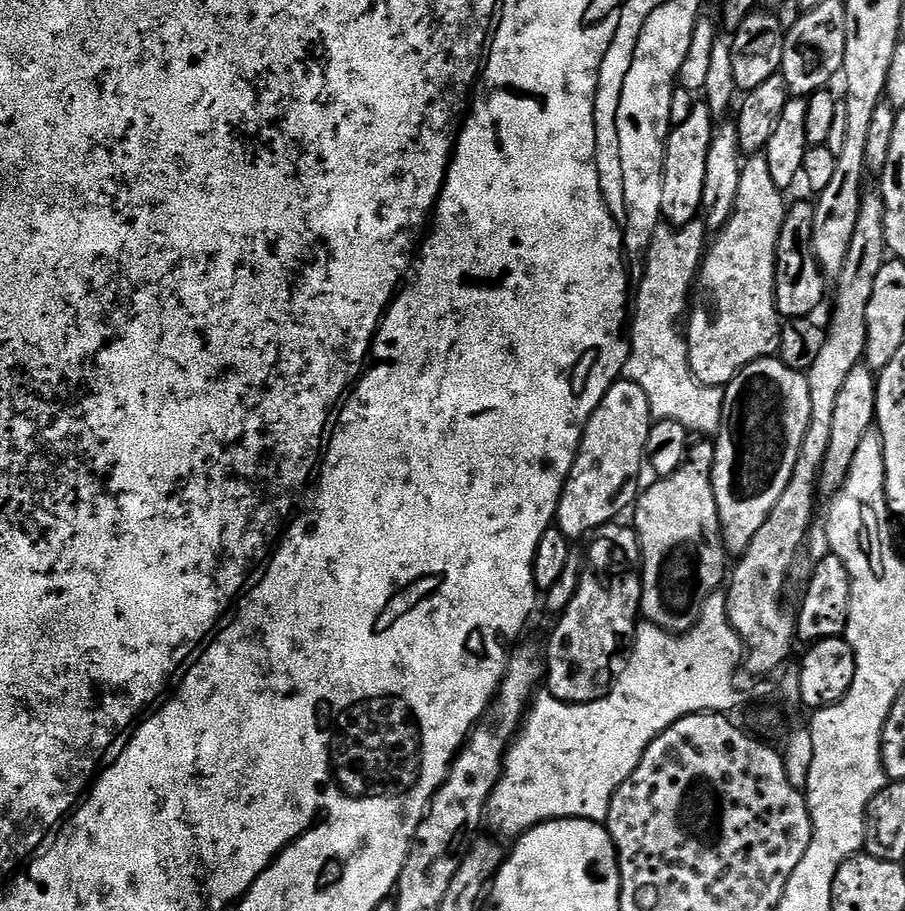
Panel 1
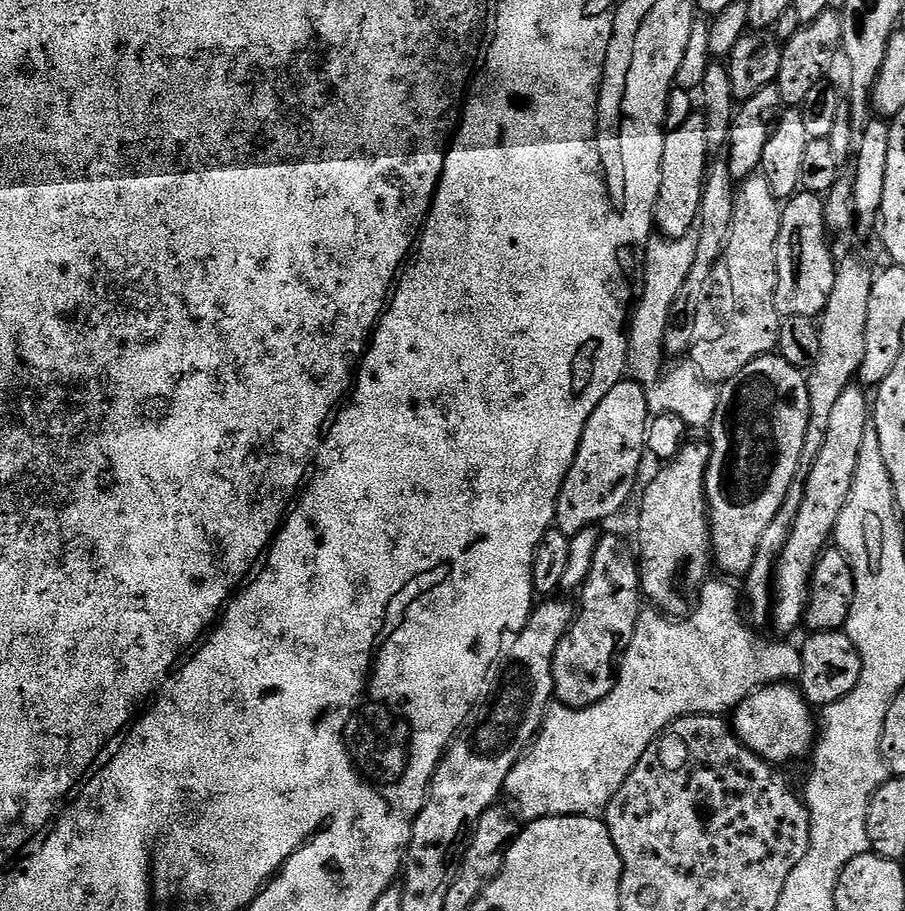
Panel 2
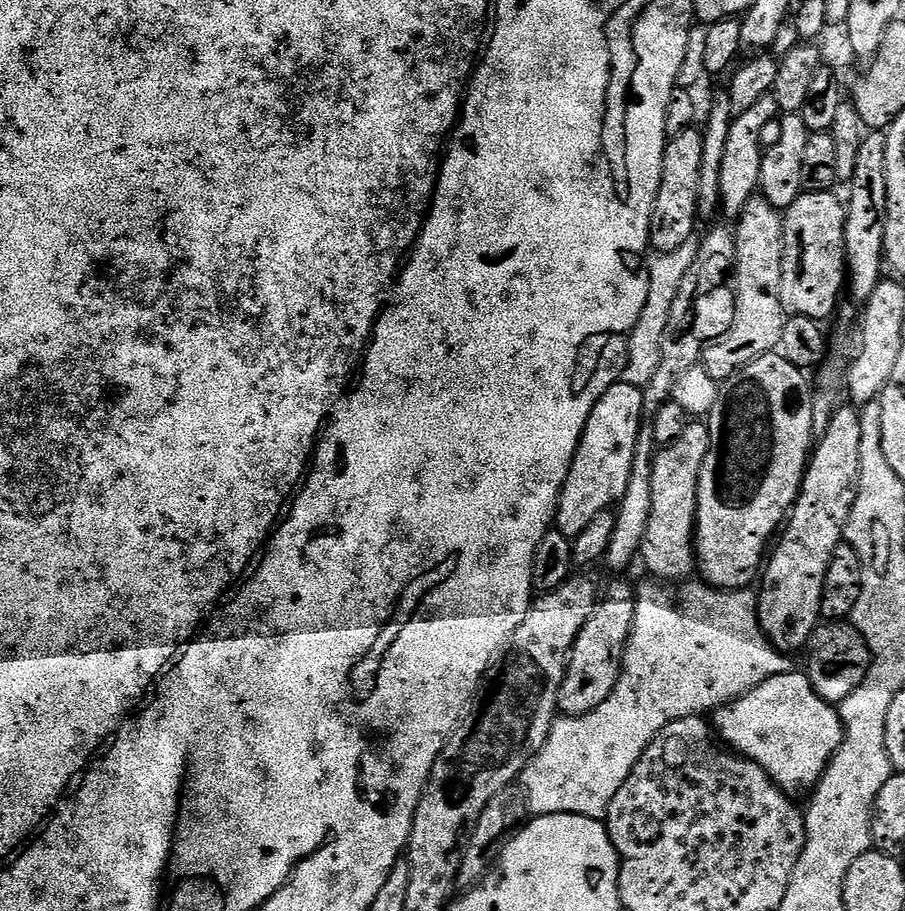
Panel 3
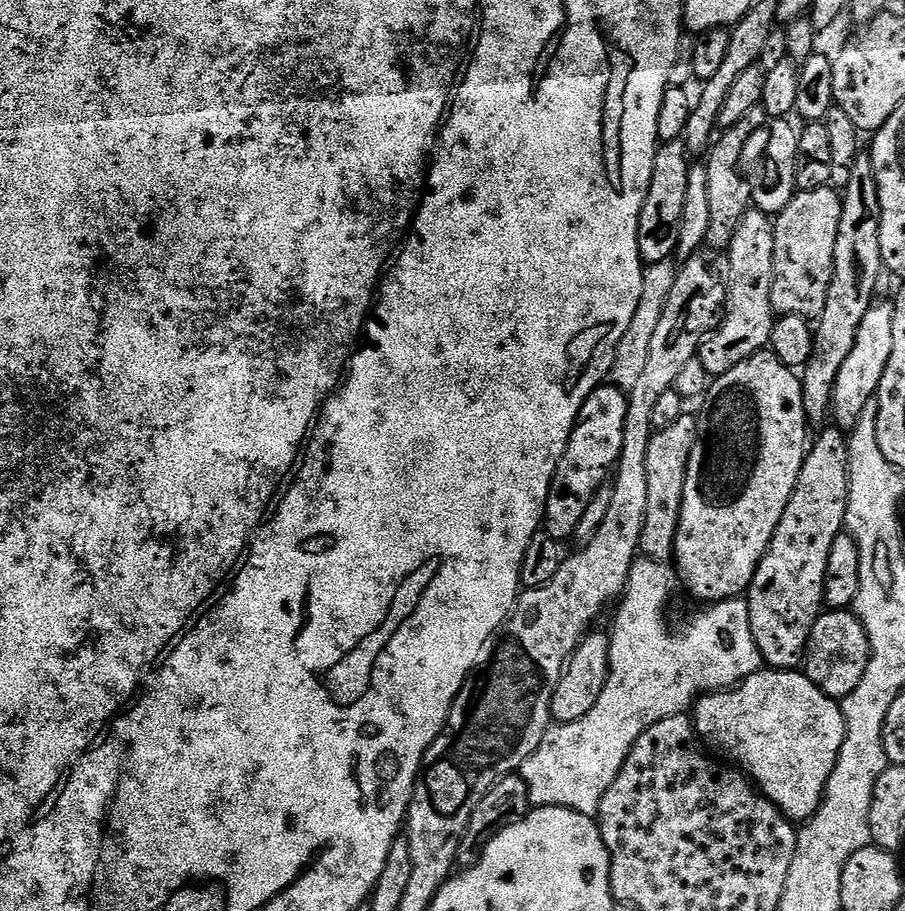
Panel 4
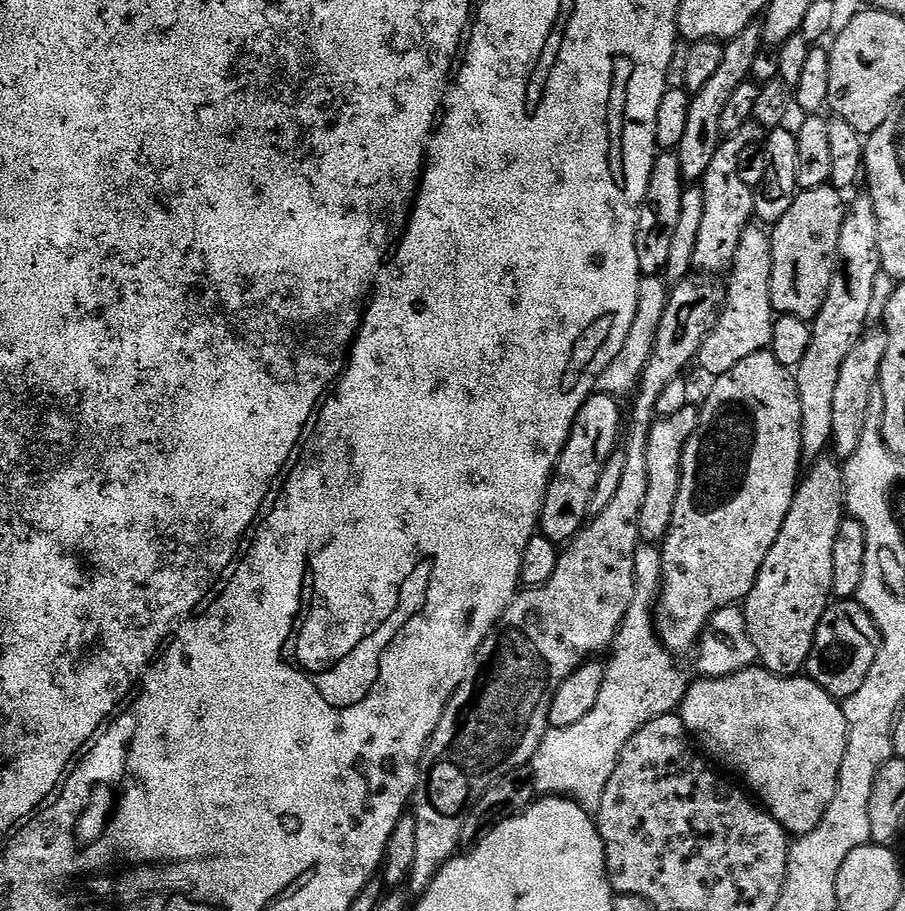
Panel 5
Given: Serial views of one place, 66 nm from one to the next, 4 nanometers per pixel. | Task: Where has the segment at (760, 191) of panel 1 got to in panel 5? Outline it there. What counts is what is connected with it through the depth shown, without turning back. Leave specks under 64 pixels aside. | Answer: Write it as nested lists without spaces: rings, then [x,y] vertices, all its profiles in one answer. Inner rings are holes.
[[[749,226],[742,234],[742,242],[738,242],[738,254],[734,254],[734,262],[727,277],[729,280],[726,280],[726,295],[724,307],[720,309],[720,318],[700,347],[698,364],[709,372],[709,377],[715,378],[734,370],[742,358],[750,358],[750,354],[763,352],[771,345],[774,319],[771,277],[771,235],[763,227]]]

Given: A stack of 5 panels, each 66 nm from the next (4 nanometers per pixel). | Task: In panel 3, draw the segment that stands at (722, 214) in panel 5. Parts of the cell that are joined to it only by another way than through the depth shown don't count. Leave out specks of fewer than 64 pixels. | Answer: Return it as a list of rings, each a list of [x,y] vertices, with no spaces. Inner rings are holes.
[[[769,94],[758,98],[758,102],[754,102],[754,106],[750,106],[750,110],[739,113],[733,119],[730,134],[726,138],[726,154],[722,157],[722,166],[720,167],[720,207],[723,214],[732,216],[731,218],[739,218],[746,202],[757,195],[760,186],[762,158],[764,157],[762,151],[762,145],[765,143],[764,127],[772,119],[775,121],[780,115],[781,110],[778,102]]]

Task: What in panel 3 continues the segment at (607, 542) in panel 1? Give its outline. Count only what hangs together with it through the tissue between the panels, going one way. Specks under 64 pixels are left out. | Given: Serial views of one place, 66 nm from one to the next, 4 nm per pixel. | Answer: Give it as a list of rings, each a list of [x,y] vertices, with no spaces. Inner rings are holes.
[[[616,578],[608,588],[608,597],[597,603],[590,614],[586,626],[578,634],[568,655],[568,663],[564,670],[564,681],[556,699],[559,711],[565,716],[585,716],[590,710],[602,706],[606,698],[614,690],[620,677],[620,666],[624,659],[624,646],[628,643],[628,635],[634,622],[634,606],[636,597],[633,585]]]

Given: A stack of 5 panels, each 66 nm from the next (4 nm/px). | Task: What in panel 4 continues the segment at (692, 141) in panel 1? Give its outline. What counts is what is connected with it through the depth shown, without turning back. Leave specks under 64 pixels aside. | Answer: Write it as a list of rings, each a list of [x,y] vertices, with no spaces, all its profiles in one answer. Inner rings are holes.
[[[683,139],[665,140],[657,147],[654,158],[654,174],[650,180],[650,190],[642,206],[638,228],[638,250],[645,265],[672,260],[680,241],[683,211],[686,207],[686,186],[690,183],[693,161]]]

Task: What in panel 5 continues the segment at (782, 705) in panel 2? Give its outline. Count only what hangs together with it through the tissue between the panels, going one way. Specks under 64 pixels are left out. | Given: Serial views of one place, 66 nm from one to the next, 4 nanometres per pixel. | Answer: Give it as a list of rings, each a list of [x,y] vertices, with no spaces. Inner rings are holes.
[[[762,666],[743,668],[729,676],[693,679],[679,706],[678,715],[703,755],[715,761],[721,769],[740,772],[747,791],[793,837],[810,834],[814,826],[822,822],[830,802],[834,802],[842,758],[848,745],[848,723],[841,701],[822,690],[822,686],[804,674],[775,676]]]

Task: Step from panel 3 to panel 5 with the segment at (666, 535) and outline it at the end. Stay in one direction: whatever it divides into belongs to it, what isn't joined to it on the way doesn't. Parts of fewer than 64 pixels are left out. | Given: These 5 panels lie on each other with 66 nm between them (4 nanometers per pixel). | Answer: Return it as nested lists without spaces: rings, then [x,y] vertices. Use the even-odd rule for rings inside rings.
[[[695,407],[678,410],[676,414],[661,416],[653,424],[646,442],[646,502],[642,502],[640,539],[646,544],[659,545],[668,533],[674,516],[674,502],[678,502],[678,486],[682,482],[682,458],[686,442],[700,425],[700,414]]]

